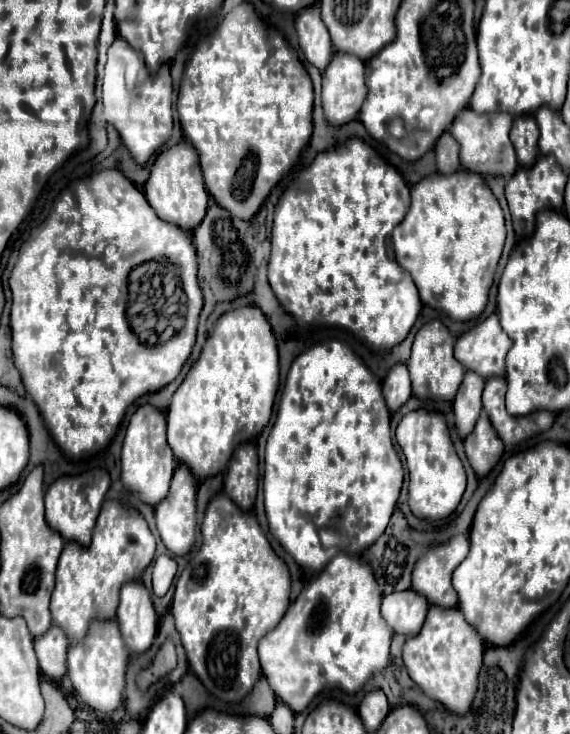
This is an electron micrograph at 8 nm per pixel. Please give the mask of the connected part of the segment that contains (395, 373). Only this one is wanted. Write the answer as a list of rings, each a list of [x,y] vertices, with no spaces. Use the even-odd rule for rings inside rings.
[[[403,362],[395,364],[387,378],[383,380],[383,396],[387,400],[387,406],[391,412],[399,410],[405,400],[411,396],[411,378],[409,378],[409,370]]]

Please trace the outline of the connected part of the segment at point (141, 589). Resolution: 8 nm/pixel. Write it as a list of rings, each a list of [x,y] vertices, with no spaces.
[[[131,580],[121,588],[117,608],[121,634],[131,652],[145,652],[157,634],[157,612],[153,608],[149,590],[141,580]]]

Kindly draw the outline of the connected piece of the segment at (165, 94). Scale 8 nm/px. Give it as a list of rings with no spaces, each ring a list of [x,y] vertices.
[[[117,36],[115,42],[107,50],[107,64],[103,76],[103,118],[113,124],[129,148],[131,156],[137,164],[145,164],[155,150],[159,150],[171,136],[173,128],[173,86],[169,66],[163,64],[157,74],[151,74],[145,68],[145,62],[137,50],[125,42],[125,38]]]

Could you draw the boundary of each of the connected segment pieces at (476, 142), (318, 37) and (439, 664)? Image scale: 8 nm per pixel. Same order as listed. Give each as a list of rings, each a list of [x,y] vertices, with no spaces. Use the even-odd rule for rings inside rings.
[[[465,108],[457,114],[451,124],[451,134],[461,146],[461,166],[473,170],[477,174],[493,174],[509,178],[513,170],[517,170],[517,156],[513,144],[509,140],[511,130],[511,116],[507,112],[493,112],[493,114],[477,114],[471,108]]]
[[[317,2],[299,12],[295,20],[295,28],[305,58],[319,70],[325,70],[333,54],[333,46],[329,32],[325,30],[325,24],[321,20],[321,8]]]
[[[431,604],[421,632],[409,636],[403,646],[403,662],[413,682],[417,682],[429,698],[443,702],[443,706],[455,714],[465,714],[469,702],[473,702],[473,694],[477,692],[483,650],[485,642],[477,630],[465,622],[459,608],[441,608]]]

